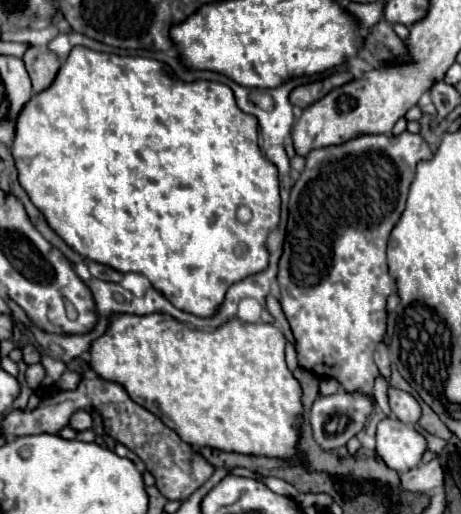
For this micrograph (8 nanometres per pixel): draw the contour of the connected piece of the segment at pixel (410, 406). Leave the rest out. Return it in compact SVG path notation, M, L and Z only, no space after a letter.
M388 388L388 402L392 408L392 414L402 420L402 422L410 422L416 424L420 418L420 404L416 402L414 396L410 396L408 392L396 390L396 388Z

